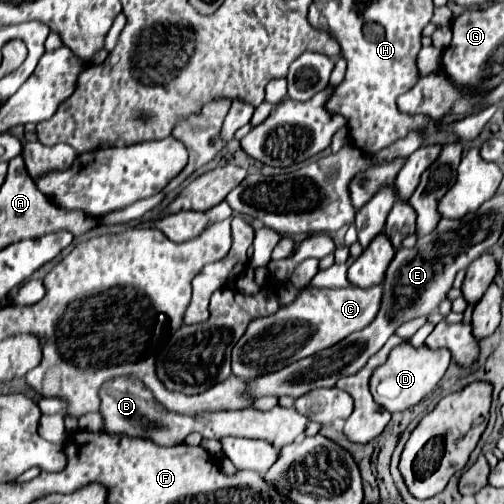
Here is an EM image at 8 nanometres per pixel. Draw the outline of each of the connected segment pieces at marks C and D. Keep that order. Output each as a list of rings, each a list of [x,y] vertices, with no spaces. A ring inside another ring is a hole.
[[[382,286],[370,288],[310,288],[304,290],[290,306],[280,308],[274,316],[256,318],[250,322],[246,334],[232,350],[232,372],[244,380],[260,376],[262,372],[276,372],[286,364],[312,356],[348,334],[366,328],[378,314],[382,304]]]
[[[410,342],[400,344],[398,348],[394,348],[390,352],[390,360],[386,360],[386,364],[382,368],[376,368],[376,372],[370,380],[370,392],[372,392],[374,400],[388,412],[392,412],[392,414],[404,412],[406,408],[418,404],[424,396],[434,392],[434,388],[442,380],[448,364],[450,364],[450,352],[446,352],[446,350],[434,352],[428,346],[414,348],[414,346],[410,346]]]

